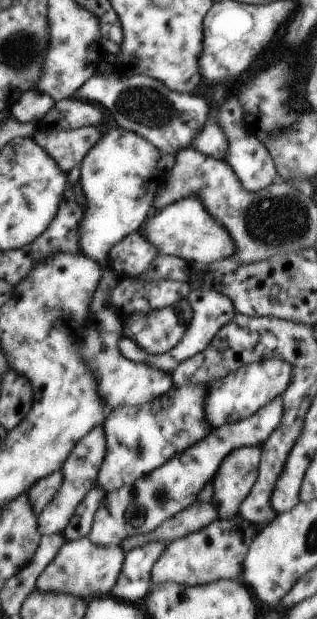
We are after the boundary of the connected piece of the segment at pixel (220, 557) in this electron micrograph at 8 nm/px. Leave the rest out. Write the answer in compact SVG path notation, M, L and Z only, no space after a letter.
M237 517L229 519L217 519L211 521L207 527L199 529L190 535L175 539L166 545L162 553L157 557L151 571L149 571L149 586L161 585L161 583L177 583L177 585L201 585L221 579L240 580L242 562L245 558L249 543L254 540L257 530L250 524L243 524Z

